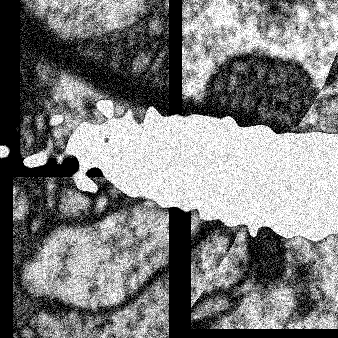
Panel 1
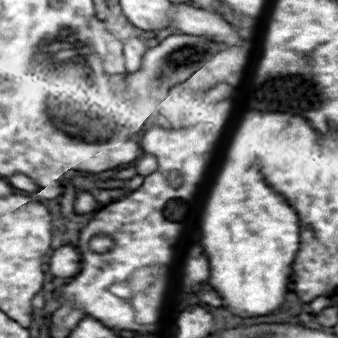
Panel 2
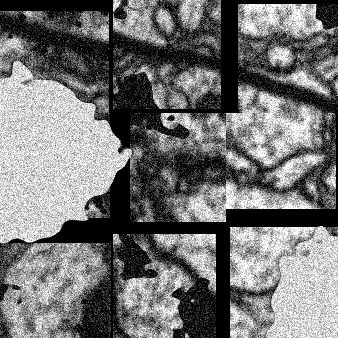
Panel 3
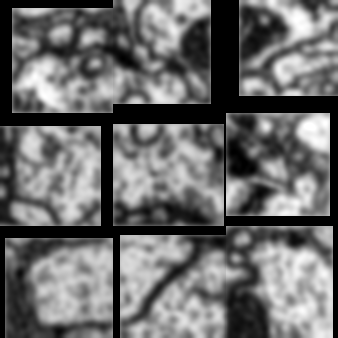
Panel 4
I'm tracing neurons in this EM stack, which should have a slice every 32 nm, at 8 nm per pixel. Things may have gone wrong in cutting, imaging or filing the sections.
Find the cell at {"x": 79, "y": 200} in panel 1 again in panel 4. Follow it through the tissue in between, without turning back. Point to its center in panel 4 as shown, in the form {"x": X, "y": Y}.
{"x": 38, "y": 218}

